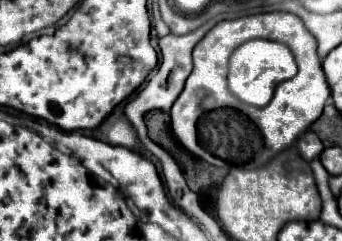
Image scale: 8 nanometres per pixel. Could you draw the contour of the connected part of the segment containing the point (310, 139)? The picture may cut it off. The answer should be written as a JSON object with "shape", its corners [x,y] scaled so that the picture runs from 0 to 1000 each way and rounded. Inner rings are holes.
{"shape":[[[898,539],[898,548],[874,573],[868,614],[874,614],[874,639],[880,639],[898,672],[909,672],[909,664],[933,656],[933,639],[944,631],[950,606],[944,606],[939,581],[927,573],[927,556],[915,556],[915,539]]]}

